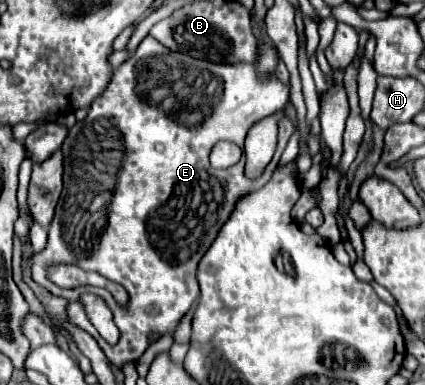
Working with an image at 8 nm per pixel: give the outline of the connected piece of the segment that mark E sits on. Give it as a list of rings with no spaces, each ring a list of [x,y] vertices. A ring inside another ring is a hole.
[[[148,35],[138,45],[136,53],[124,65],[116,69],[104,97],[98,97],[92,103],[86,119],[78,121],[68,131],[68,137],[62,145],[64,189],[62,189],[62,197],[58,201],[56,215],[48,231],[46,247],[40,253],[36,253],[32,259],[32,279],[46,291],[50,291],[52,295],[64,297],[68,301],[66,305],[68,321],[76,325],[78,329],[90,333],[114,365],[122,367],[122,363],[126,361],[136,361],[150,345],[148,335],[152,331],[166,333],[178,327],[184,313],[192,307],[194,299],[200,295],[198,279],[196,279],[198,261],[204,257],[204,253],[216,239],[222,225],[230,219],[238,199],[248,193],[254,193],[256,189],[262,189],[270,181],[280,161],[280,155],[296,129],[292,119],[286,115],[286,105],[290,101],[290,85],[282,83],[276,75],[278,59],[280,59],[278,51],[260,39],[256,63],[234,63],[234,65],[226,63],[222,67],[216,63],[186,57],[182,53],[174,53]],[[154,61],[158,61],[156,63],[158,67],[154,69],[170,69],[170,73],[140,73],[138,75],[140,69],[148,69]],[[174,69],[178,69],[180,73],[174,75]],[[176,77],[182,77],[184,83],[208,81],[208,95],[206,91],[204,95],[178,95]],[[278,111],[282,111],[282,117],[278,119],[278,147],[276,147],[272,161],[268,163],[268,167],[258,179],[250,181],[244,177],[244,163],[246,163],[244,157],[236,165],[232,165],[232,169],[218,171],[210,167],[208,155],[218,141],[232,141],[238,147],[244,147],[244,137],[248,129],[260,119],[276,115]],[[86,199],[92,199],[88,207],[84,207]],[[50,263],[82,265],[82,269],[98,271],[100,275],[108,277],[110,281],[120,283],[128,291],[128,305],[113,312],[114,321],[122,333],[118,345],[108,345],[98,335],[98,331],[90,323],[79,301],[82,292],[78,293],[76,289],[60,288],[44,277],[44,267]]]

